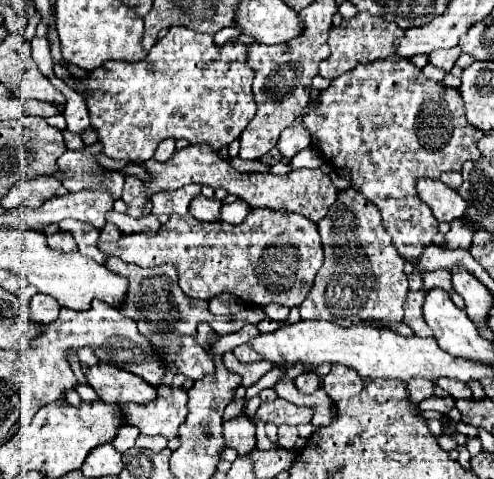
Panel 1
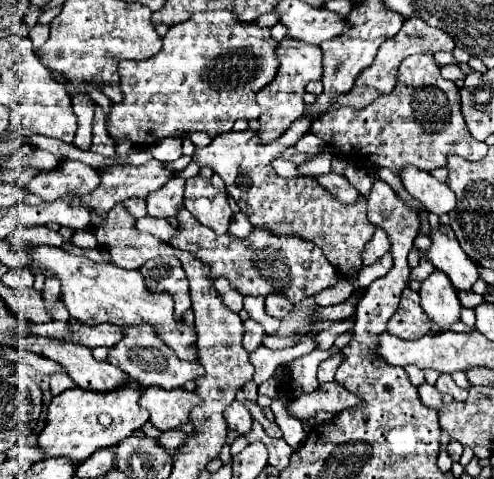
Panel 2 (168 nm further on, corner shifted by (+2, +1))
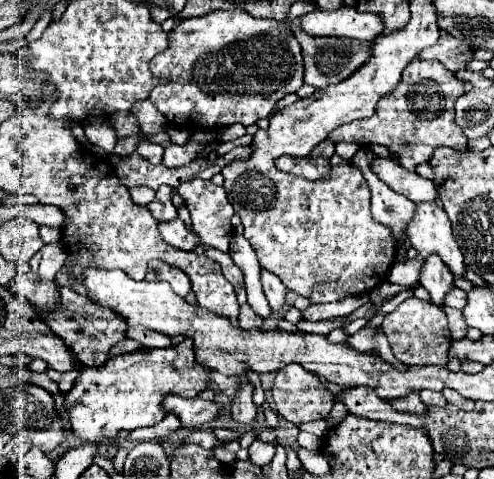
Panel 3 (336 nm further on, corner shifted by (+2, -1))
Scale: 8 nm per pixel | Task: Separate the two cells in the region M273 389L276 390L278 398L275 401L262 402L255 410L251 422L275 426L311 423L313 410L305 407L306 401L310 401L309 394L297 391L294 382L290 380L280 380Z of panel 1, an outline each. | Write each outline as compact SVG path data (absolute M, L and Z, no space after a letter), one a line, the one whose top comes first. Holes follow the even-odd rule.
M280 380L273 389L276 390L278 398L286 399L295 405L306 406L306 401L310 401L310 395L297 391L294 382L290 380Z
M277 398L275 401L261 403L255 410L251 422L261 424L291 425L298 426L302 423L311 423L313 410L305 406L295 405L283 398Z

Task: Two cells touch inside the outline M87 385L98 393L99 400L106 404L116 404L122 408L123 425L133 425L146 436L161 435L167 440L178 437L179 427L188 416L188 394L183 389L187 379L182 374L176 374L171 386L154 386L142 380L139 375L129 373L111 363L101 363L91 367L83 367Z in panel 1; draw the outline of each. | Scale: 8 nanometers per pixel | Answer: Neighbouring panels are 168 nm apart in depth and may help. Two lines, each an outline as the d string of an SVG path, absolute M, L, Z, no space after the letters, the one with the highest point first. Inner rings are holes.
M101 363L83 367L87 385L98 393L99 400L106 404L124 406L126 404L146 405L158 398L157 386L150 385L139 375L129 373L111 363Z
M176 374L171 386L157 386L158 398L151 403L121 406L123 425L138 427L146 436L177 438L179 427L188 416L188 394L182 387L186 379L182 374Z

